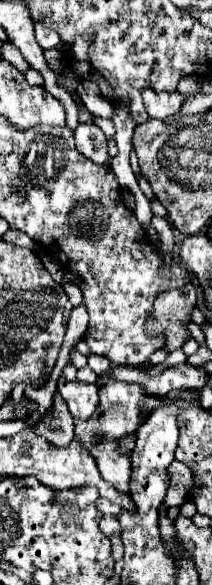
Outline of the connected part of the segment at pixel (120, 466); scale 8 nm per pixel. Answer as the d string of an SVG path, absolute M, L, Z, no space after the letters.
M99 440L93 450L91 456L97 460L97 468L101 472L101 476L113 484L113 488L117 488L117 492L125 492L129 494L129 478L131 478L131 460L121 454L119 444L117 442L107 442L107 440Z

